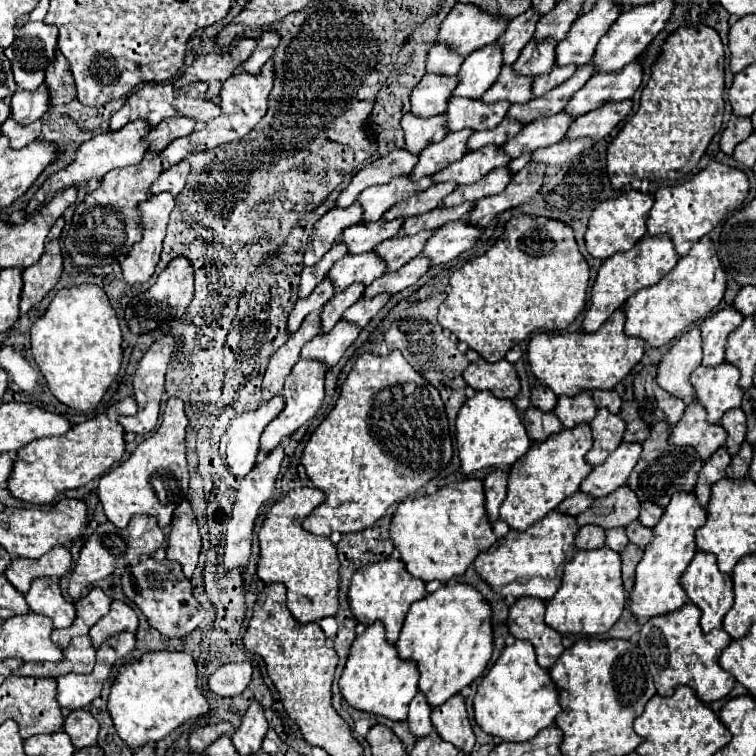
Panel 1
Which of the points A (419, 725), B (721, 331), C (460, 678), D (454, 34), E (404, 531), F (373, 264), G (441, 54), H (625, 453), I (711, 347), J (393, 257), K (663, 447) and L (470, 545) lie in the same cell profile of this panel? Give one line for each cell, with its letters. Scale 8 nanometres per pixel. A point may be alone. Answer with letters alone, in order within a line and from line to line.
A
B I
C
D
E L
F
G
H
J
K

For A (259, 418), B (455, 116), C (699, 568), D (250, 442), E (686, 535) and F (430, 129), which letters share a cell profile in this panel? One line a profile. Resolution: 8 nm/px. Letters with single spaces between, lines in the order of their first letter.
A D
B
C
E
F

